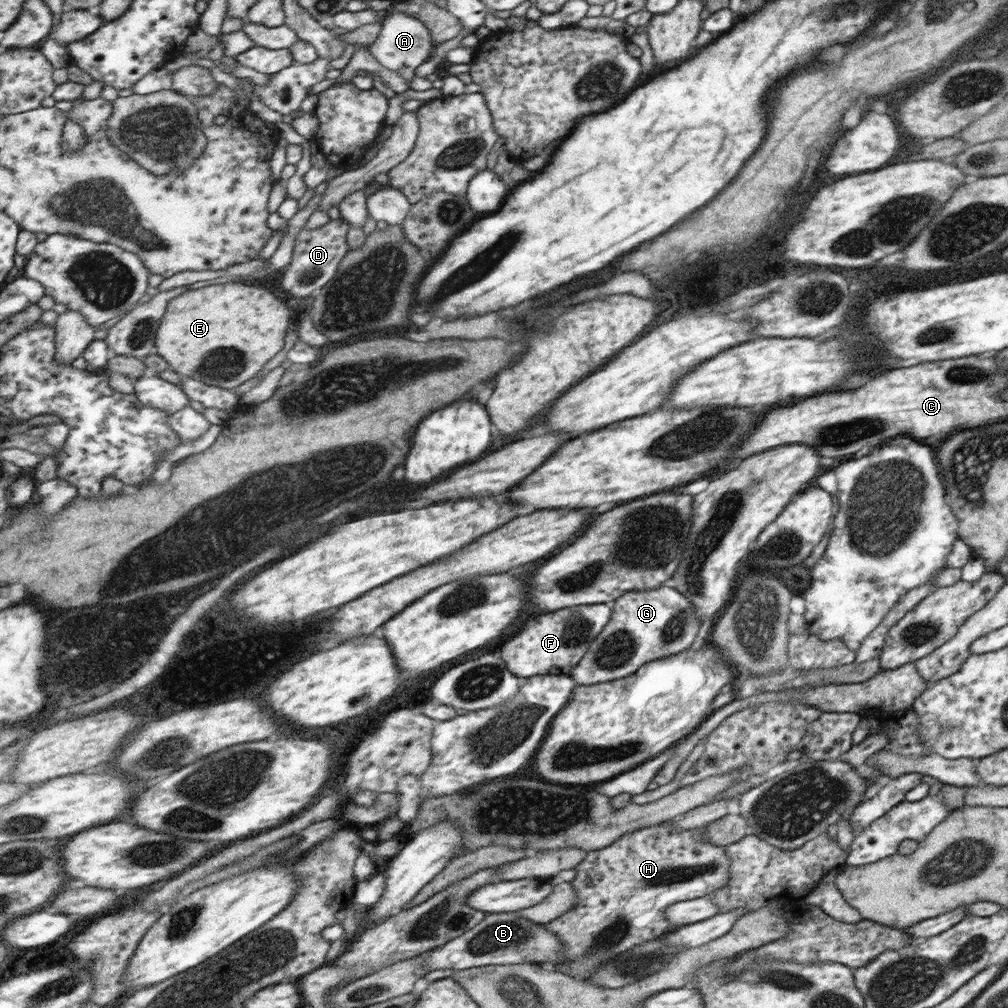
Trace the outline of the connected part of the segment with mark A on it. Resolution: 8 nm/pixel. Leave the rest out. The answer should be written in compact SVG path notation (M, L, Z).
M389 9L385 12L385 18L380 23L381 29L376 37L377 39L367 50L383 67L397 72L408 84L414 75L415 68L425 62L434 50L435 44L430 40L429 30L414 17Z

